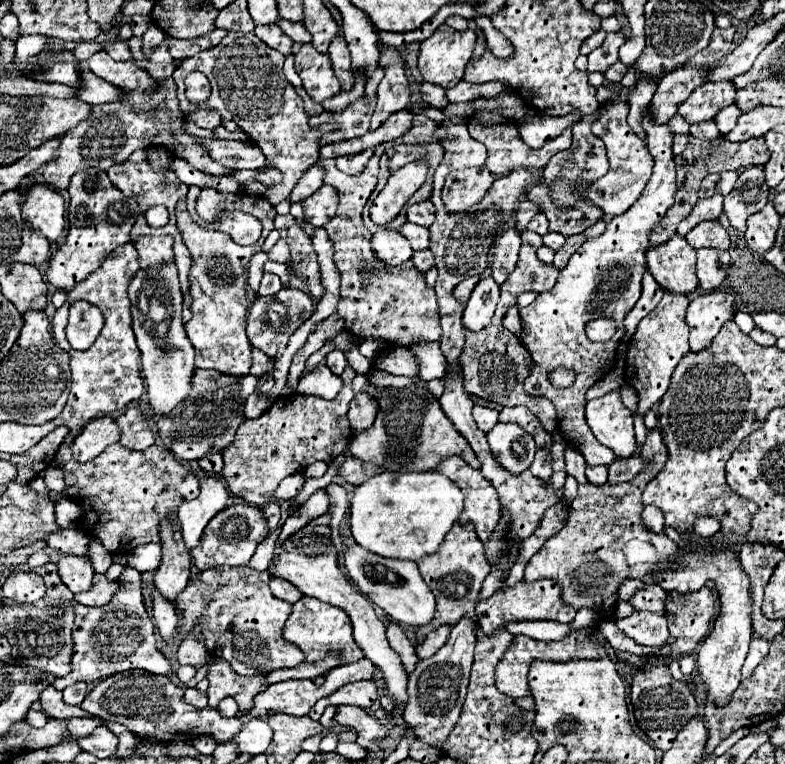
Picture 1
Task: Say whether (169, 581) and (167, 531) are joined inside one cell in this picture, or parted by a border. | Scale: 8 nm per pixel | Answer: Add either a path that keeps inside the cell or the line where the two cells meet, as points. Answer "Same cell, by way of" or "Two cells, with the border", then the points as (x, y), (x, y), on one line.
Same cell, by way of (175, 556)

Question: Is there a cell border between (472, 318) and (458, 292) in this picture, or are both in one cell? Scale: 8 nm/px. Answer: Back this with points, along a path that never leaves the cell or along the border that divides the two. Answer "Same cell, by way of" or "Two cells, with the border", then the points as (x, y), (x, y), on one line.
Two cells, with the border (466, 304), (475, 285), (477, 285), (482, 277)

